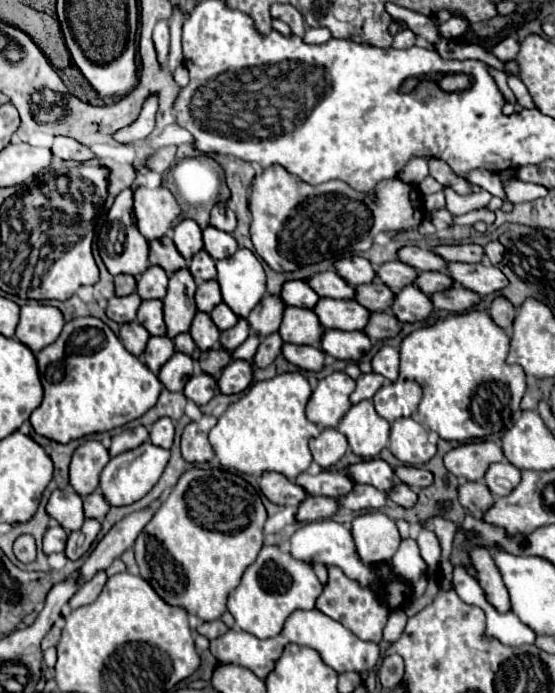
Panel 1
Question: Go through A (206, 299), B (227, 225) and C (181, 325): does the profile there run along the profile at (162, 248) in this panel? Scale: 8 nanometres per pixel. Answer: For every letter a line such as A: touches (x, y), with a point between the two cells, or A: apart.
A: apart
B: apart
C: touches (177, 270)

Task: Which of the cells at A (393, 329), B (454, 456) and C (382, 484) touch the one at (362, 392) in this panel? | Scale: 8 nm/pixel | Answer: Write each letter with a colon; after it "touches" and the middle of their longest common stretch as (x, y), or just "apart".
A: apart
B: apart
C: apart

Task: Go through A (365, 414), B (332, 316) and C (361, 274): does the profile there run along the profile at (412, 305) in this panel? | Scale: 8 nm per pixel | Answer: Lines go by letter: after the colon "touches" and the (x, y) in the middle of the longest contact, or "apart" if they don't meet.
A: apart
B: apart
C: apart

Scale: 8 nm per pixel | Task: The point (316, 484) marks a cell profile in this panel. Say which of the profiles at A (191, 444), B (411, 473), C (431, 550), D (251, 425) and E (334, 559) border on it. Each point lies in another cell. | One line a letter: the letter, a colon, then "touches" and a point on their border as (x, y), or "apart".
A: apart
B: apart
C: apart
D: touches (299, 474)
E: apart

